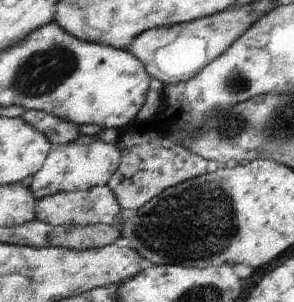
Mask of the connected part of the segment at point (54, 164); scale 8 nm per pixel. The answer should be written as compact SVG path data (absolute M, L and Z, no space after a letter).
M101 140L90 144L77 144L77 141L74 141L58 145L57 148L49 151L41 170L34 174L29 190L36 200L39 200L60 192L85 191L107 185L115 170L119 168L120 149L120 145L116 143L106 143Z

